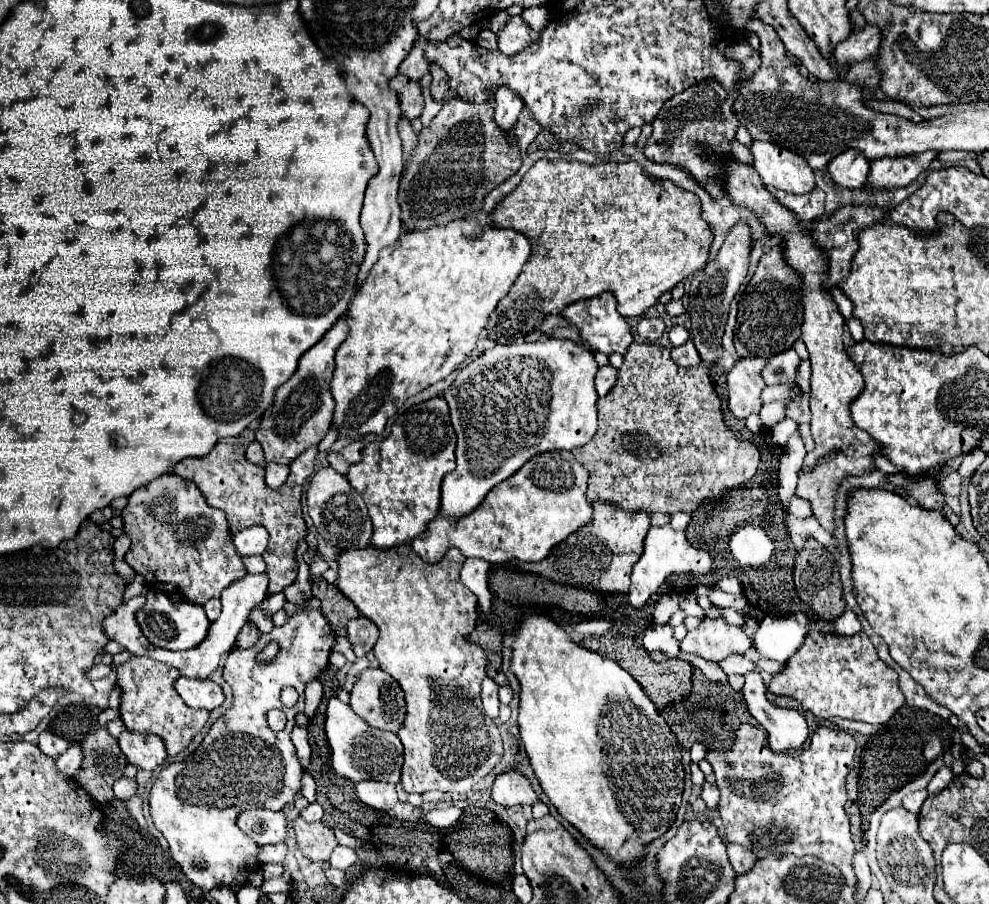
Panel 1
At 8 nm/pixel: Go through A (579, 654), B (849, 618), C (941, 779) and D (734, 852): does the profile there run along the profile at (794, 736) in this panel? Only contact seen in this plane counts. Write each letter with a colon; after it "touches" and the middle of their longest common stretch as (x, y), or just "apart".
A: apart
B: apart
C: apart
D: apart

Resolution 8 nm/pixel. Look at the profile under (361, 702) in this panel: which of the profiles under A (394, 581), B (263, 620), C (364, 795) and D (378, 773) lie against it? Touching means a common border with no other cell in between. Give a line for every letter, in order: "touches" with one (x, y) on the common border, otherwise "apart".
A: touches (403, 693)
B: apart
C: apart
D: touches (367, 722)

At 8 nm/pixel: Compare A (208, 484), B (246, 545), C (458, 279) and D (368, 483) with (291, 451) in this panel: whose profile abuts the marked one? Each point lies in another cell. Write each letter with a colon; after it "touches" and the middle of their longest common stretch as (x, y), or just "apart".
A: touches (301, 453)
B: apart
C: touches (334, 367)
D: apart

